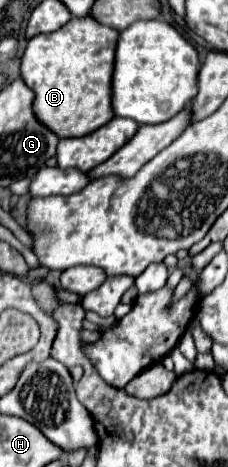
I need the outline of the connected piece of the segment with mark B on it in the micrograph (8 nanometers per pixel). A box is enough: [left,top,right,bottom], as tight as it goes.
[20,17,118,139]

